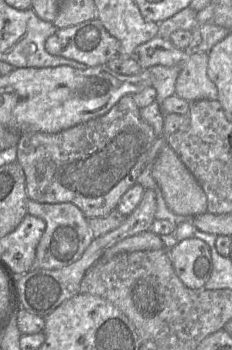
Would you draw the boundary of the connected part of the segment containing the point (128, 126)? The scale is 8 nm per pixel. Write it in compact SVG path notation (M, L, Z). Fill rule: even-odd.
M125 95L106 114L61 132L21 134L16 161L25 174L28 198L39 203L72 203L87 219L106 216L115 210L125 192L137 183L147 153L157 138L153 128L142 119L140 111L133 95Z

